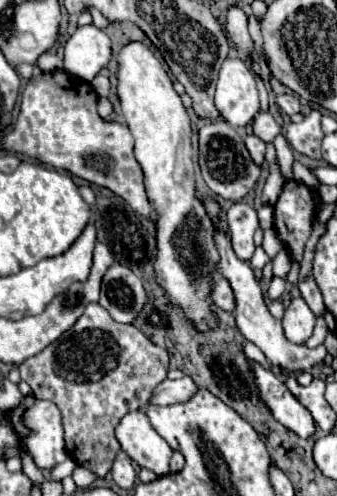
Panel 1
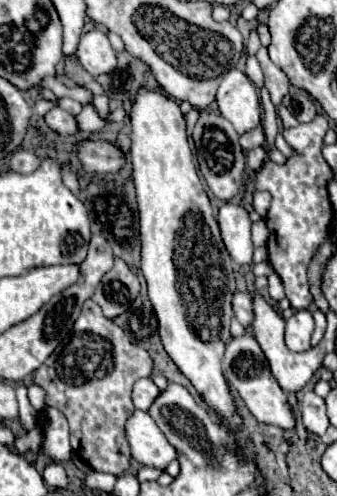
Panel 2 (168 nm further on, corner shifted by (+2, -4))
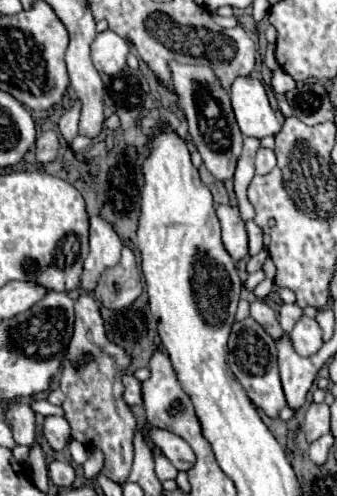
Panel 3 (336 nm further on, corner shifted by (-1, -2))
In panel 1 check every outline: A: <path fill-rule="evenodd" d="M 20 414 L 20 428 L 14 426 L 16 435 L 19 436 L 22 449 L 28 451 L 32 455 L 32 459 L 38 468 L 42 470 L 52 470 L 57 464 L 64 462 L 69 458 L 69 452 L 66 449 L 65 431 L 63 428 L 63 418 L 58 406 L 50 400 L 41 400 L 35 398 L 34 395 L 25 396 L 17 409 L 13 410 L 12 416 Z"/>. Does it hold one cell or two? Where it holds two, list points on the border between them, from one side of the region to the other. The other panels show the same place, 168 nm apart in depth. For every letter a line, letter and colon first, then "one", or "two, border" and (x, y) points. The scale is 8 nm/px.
A: one

